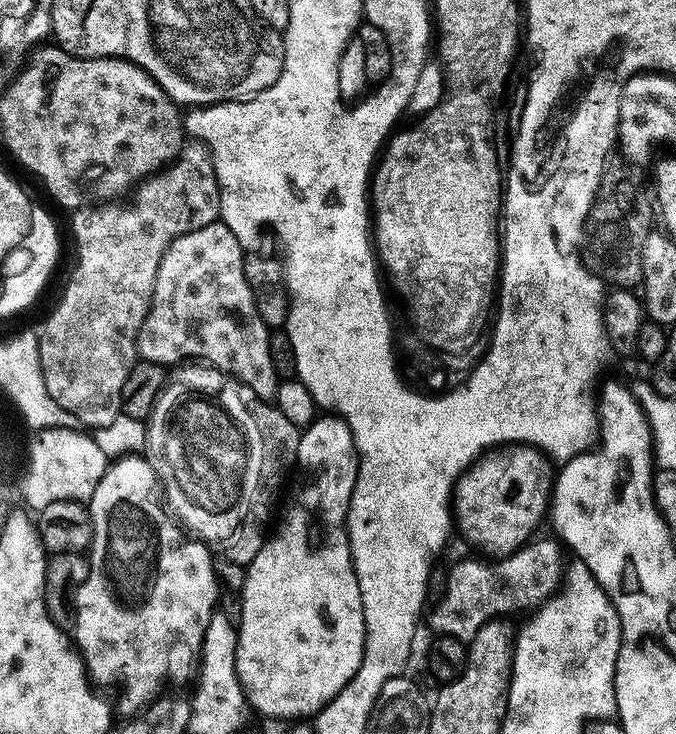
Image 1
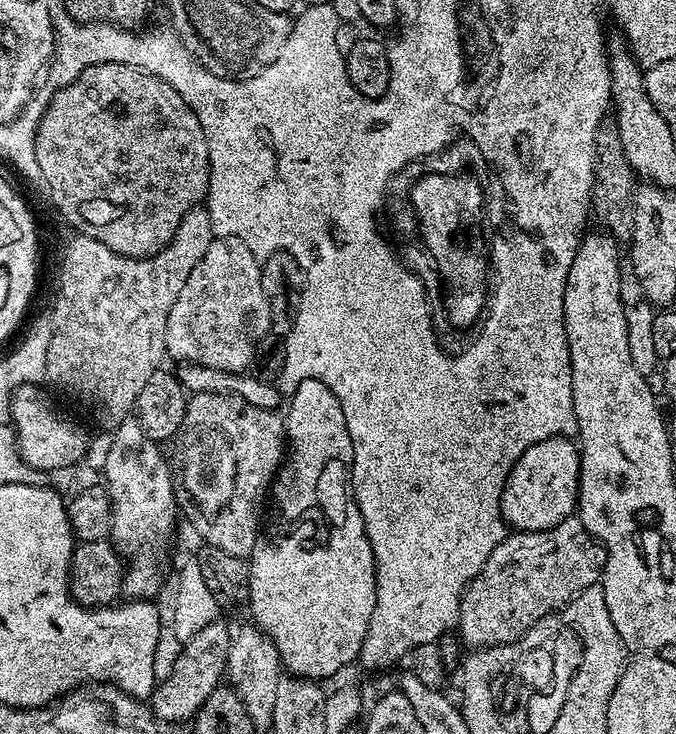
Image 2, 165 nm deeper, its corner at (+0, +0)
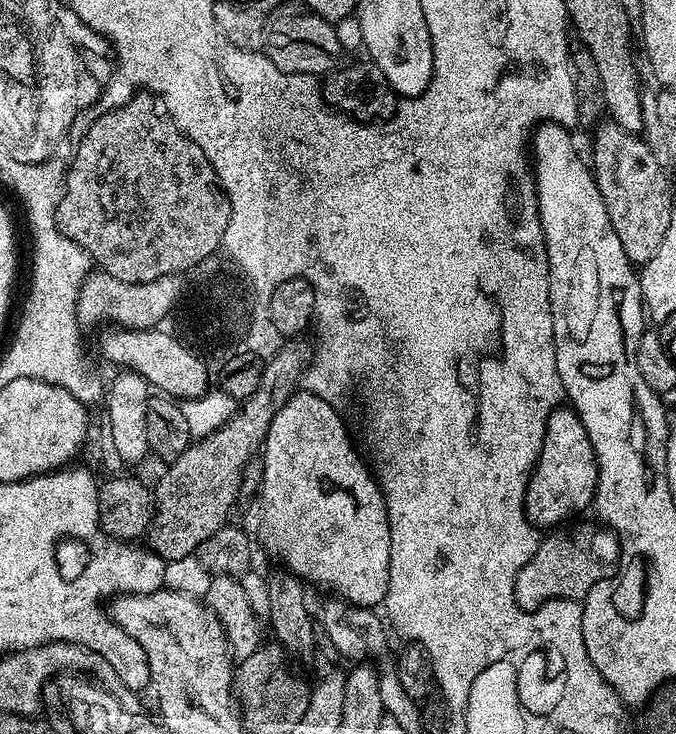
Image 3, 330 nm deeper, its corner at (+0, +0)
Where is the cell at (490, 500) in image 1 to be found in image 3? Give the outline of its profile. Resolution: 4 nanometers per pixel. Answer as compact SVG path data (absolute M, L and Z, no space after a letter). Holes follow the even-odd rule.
M571 407L555 408L548 415L542 450L536 459L532 476L528 479L528 489L524 495L524 515L541 529L563 525L560 523L572 511L580 512L587 504L589 507L593 503L597 482L596 455L590 446L586 426L582 426L580 416Z

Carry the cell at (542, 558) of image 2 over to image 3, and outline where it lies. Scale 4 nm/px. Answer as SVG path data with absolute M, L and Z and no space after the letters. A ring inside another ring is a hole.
M576 528L572 533L556 530L545 535L536 546L536 552L522 566L516 575L514 594L516 605L525 610L540 610L550 600L583 601L588 591L601 579L602 571L592 557L592 536L584 528Z

